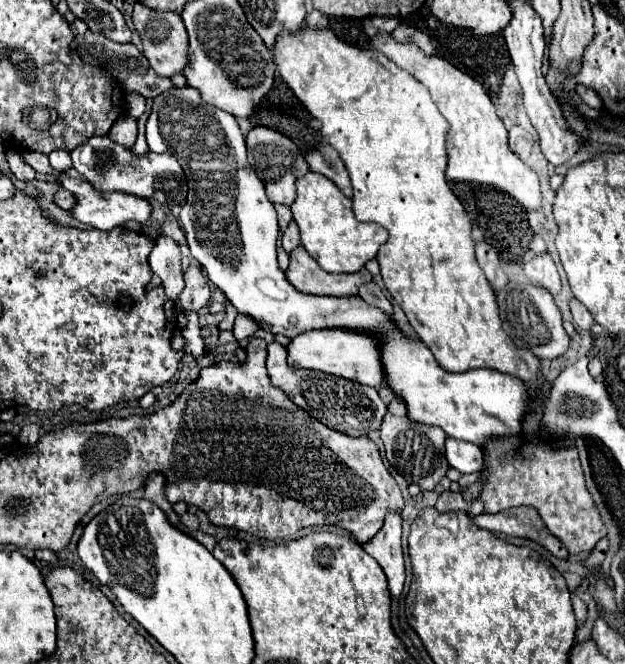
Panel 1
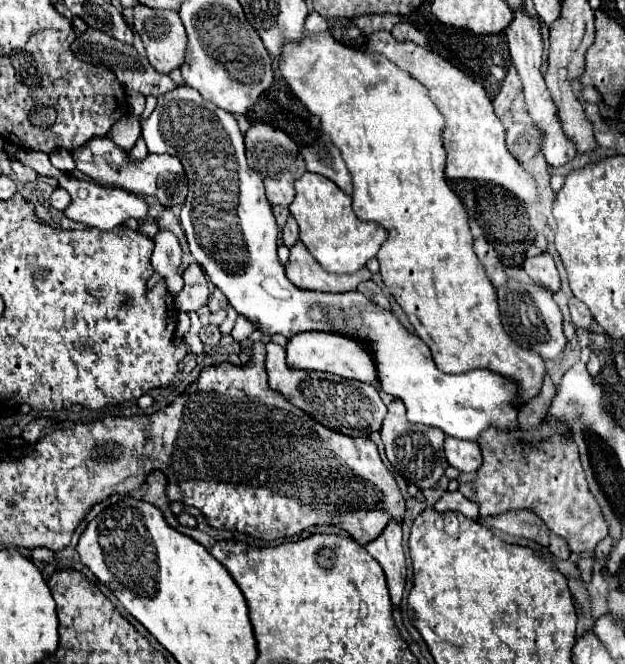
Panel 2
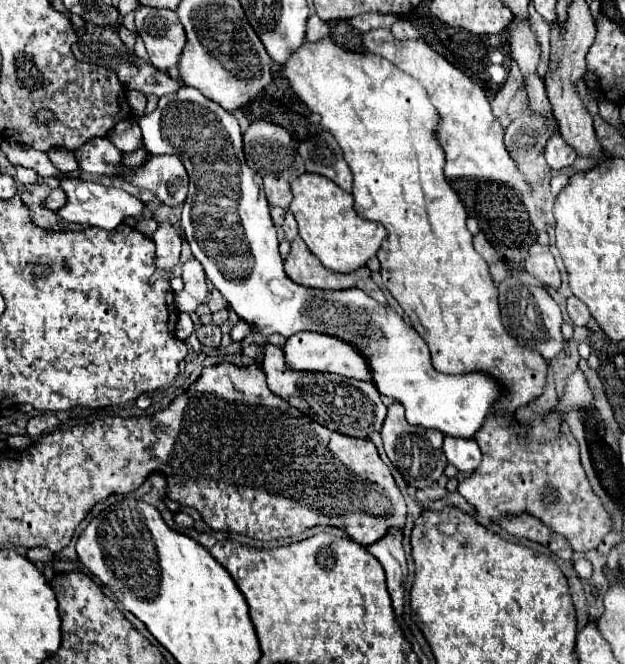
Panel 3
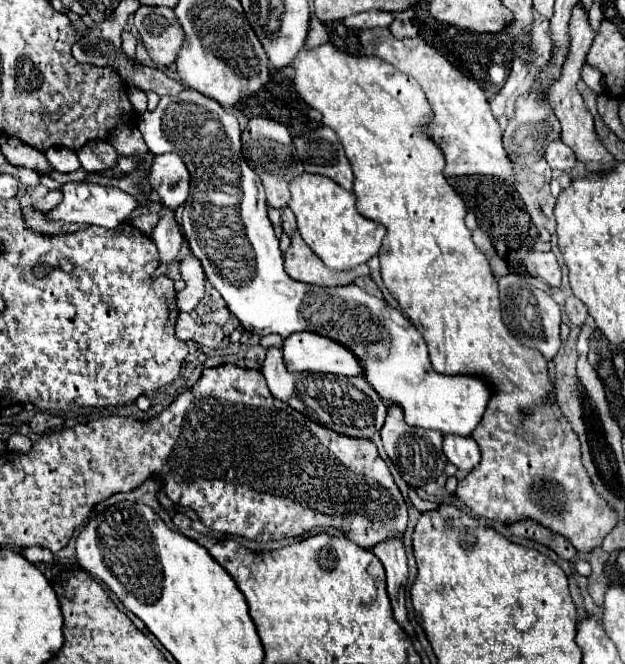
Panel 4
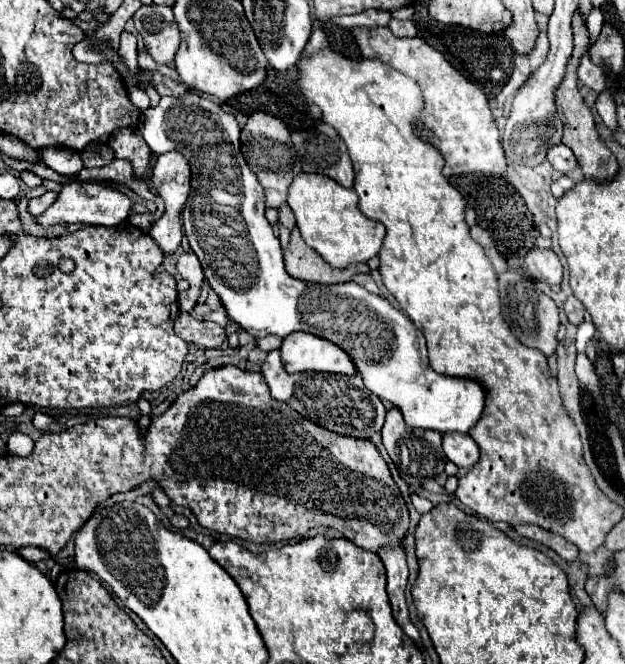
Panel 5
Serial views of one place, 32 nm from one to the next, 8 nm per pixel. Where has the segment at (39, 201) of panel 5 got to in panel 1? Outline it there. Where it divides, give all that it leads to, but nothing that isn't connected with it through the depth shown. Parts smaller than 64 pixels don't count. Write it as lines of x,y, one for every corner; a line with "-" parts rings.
60,190
58,194
56,194
56,204
60,206
60,208
64,208
64,210
72,210
74,206
76,206
76,196
74,194
70,194
70,192
66,192
66,190

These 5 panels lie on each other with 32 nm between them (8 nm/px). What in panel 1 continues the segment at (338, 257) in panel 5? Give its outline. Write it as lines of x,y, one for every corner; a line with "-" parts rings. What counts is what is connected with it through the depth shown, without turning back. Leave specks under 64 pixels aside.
308,172
296,180
296,200
292,204
294,220
300,228
300,240
306,252
326,272
358,272
364,264
376,258
380,246
388,240
388,232
374,222
358,222
352,212
352,200
346,198
334,182
322,174

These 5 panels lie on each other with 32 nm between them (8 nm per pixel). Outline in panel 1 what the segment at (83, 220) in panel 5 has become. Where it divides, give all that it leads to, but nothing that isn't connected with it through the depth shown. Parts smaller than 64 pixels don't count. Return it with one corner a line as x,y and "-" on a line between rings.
56,174
60,180
62,180
62,186
66,190
70,190
76,198
78,198
78,204
74,206
74,210
70,210
70,214
74,218
78,218
80,222
84,224
90,224
92,228
98,228
98,230
112,230
112,228
118,228
118,226
124,226
126,222
130,220
136,220
140,224
146,224
150,214
152,214
152,204
144,198
136,198
136,196
130,196
130,194
122,194
122,192
112,192
112,194
100,194
96,192
86,180
80,180
80,178
68,178
62,174

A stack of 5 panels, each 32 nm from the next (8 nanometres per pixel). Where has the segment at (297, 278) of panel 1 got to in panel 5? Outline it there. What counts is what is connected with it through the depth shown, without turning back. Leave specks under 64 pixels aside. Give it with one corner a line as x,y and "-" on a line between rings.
298,228
290,234
290,244
284,250
286,272
298,280
316,282
316,284
342,284
350,282
356,274
368,274
368,264
356,264
344,270
330,268
308,244
302,240

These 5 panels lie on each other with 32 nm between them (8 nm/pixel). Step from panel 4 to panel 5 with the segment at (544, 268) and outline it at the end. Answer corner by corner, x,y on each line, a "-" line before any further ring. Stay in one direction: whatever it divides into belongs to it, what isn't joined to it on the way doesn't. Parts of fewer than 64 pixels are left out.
530,250
526,256
526,270
530,278
544,280
550,286
558,286
562,282
562,264
552,250

